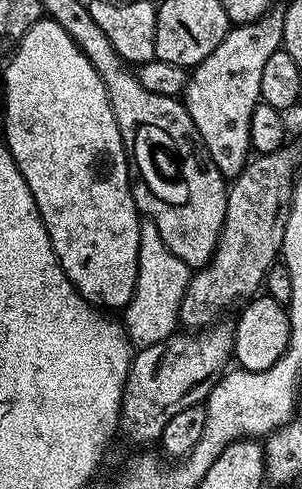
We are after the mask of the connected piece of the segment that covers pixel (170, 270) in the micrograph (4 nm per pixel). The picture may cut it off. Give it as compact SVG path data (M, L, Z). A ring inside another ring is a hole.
M146 220L141 223L140 248L138 249L138 279L134 294L124 308L124 325L127 335L135 347L160 346L171 334L179 329L180 304L192 277L191 267L180 256L176 256L164 244L156 224Z

